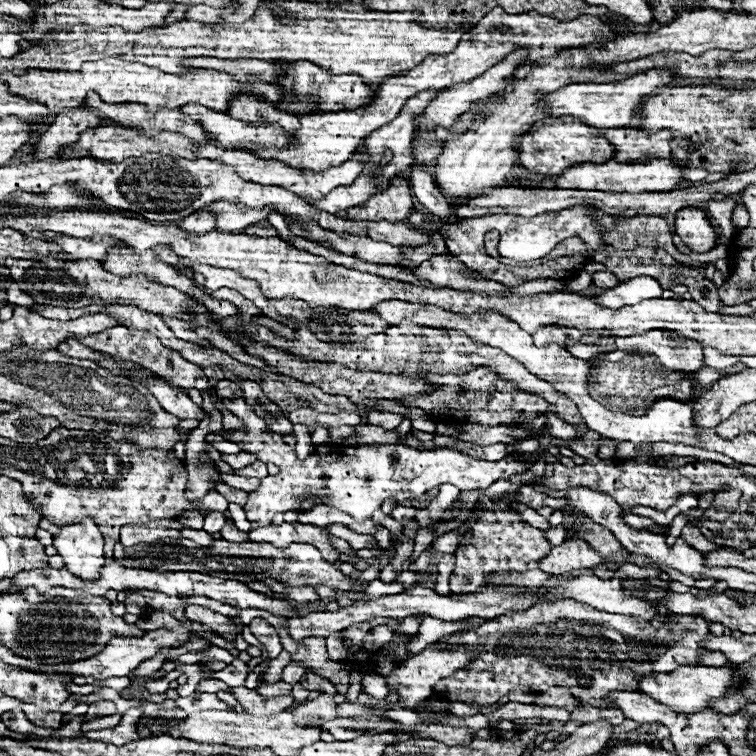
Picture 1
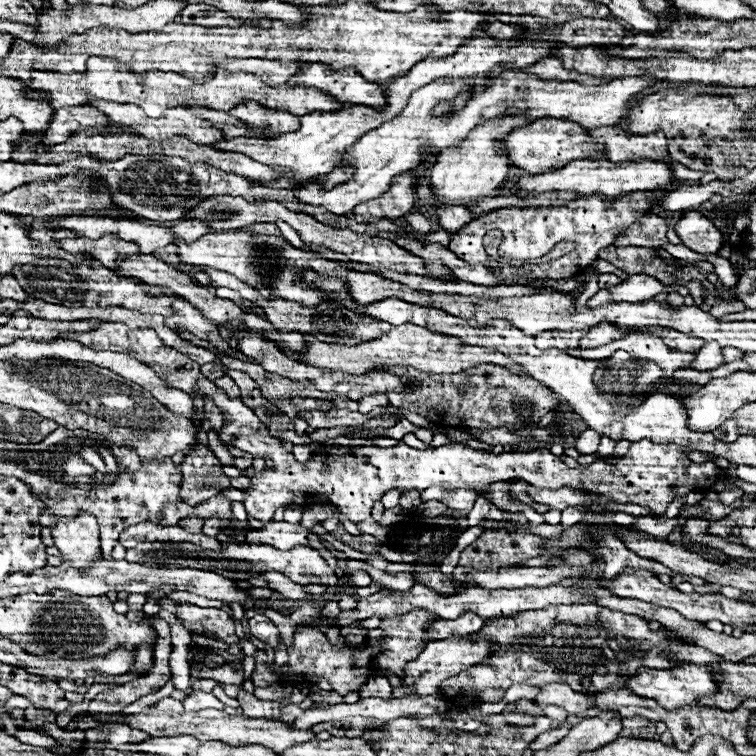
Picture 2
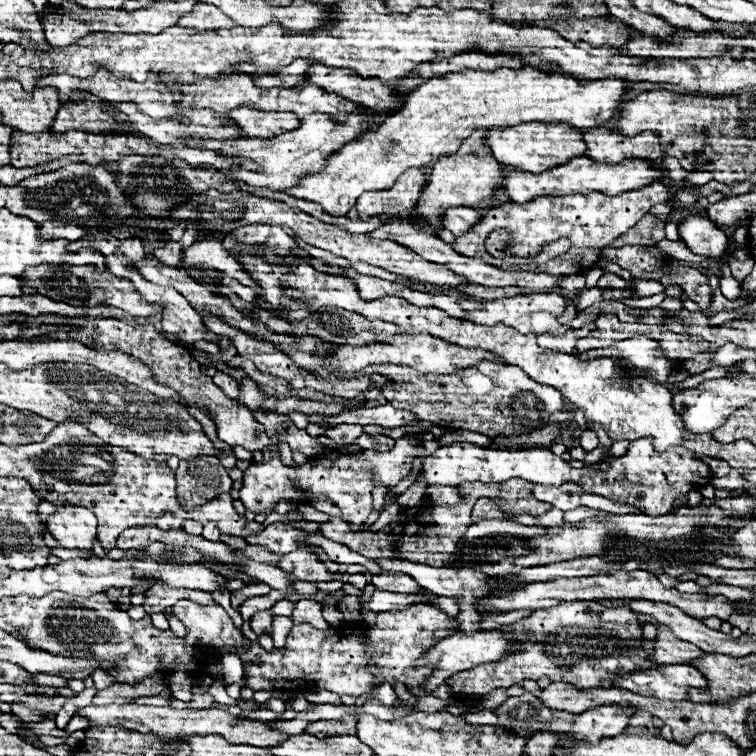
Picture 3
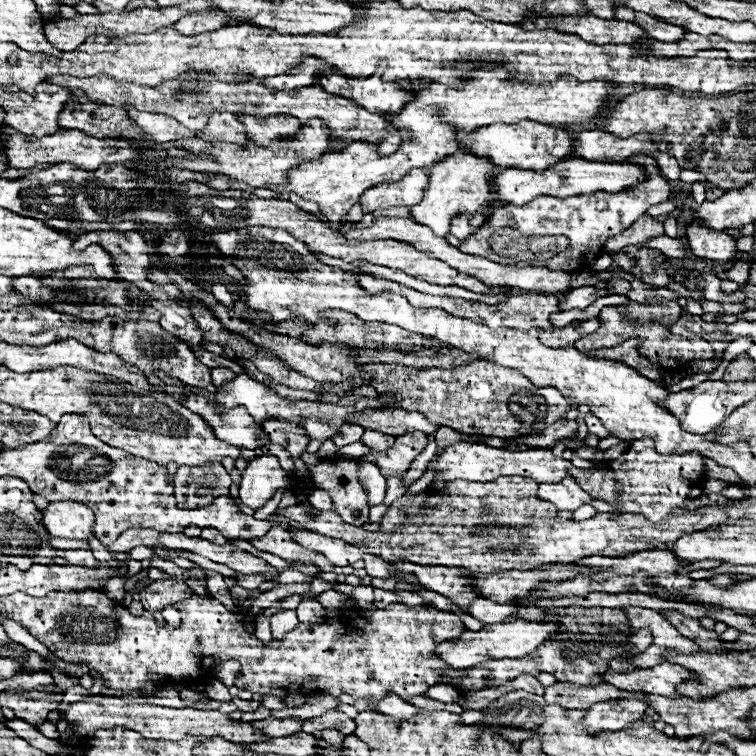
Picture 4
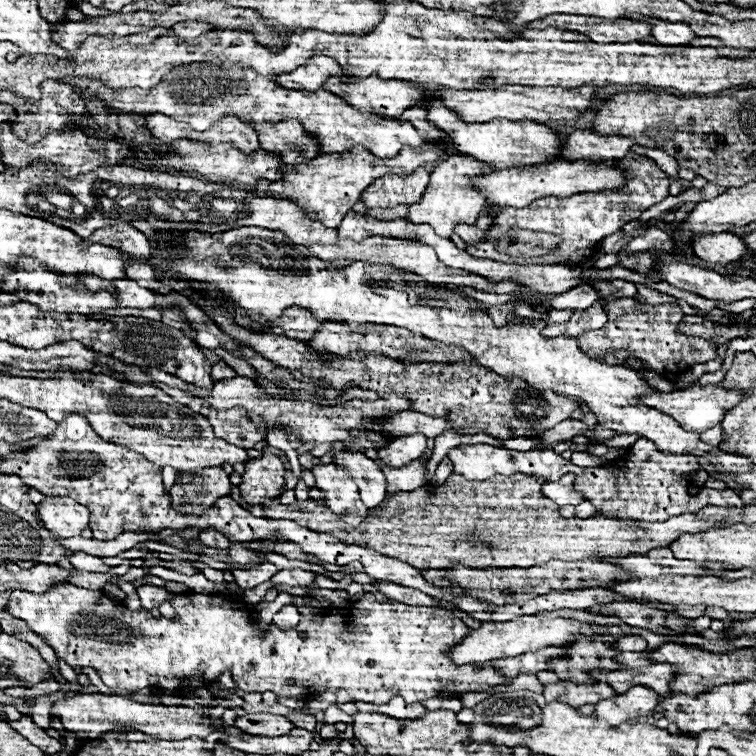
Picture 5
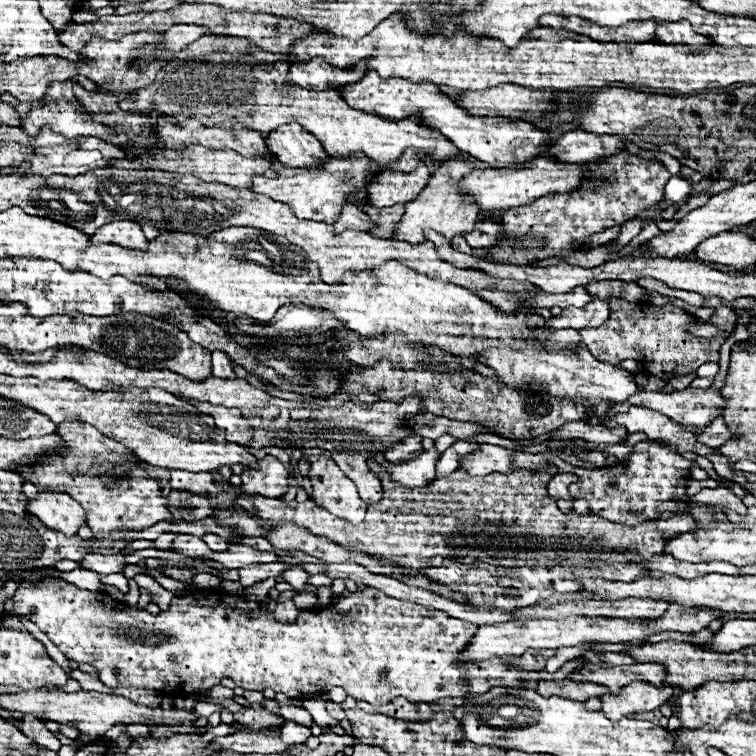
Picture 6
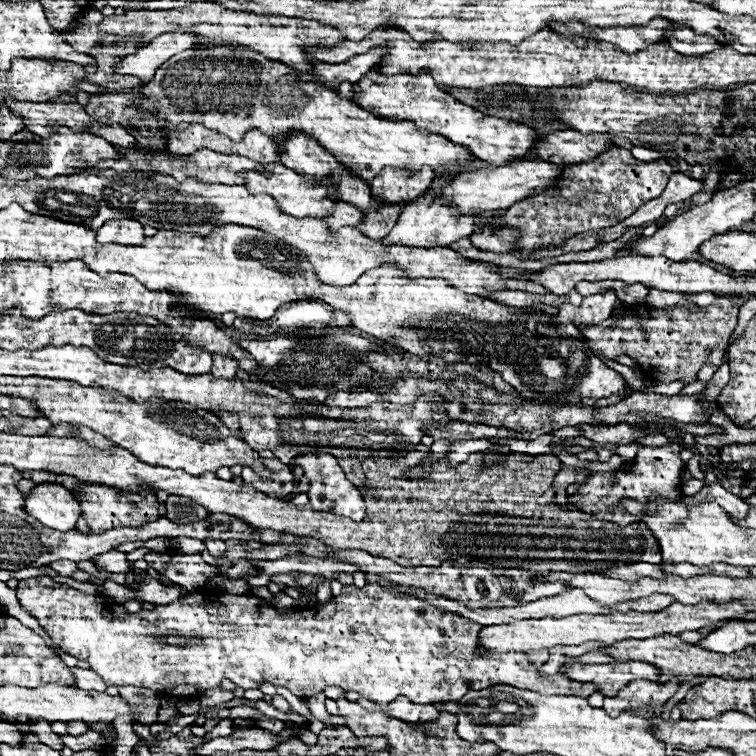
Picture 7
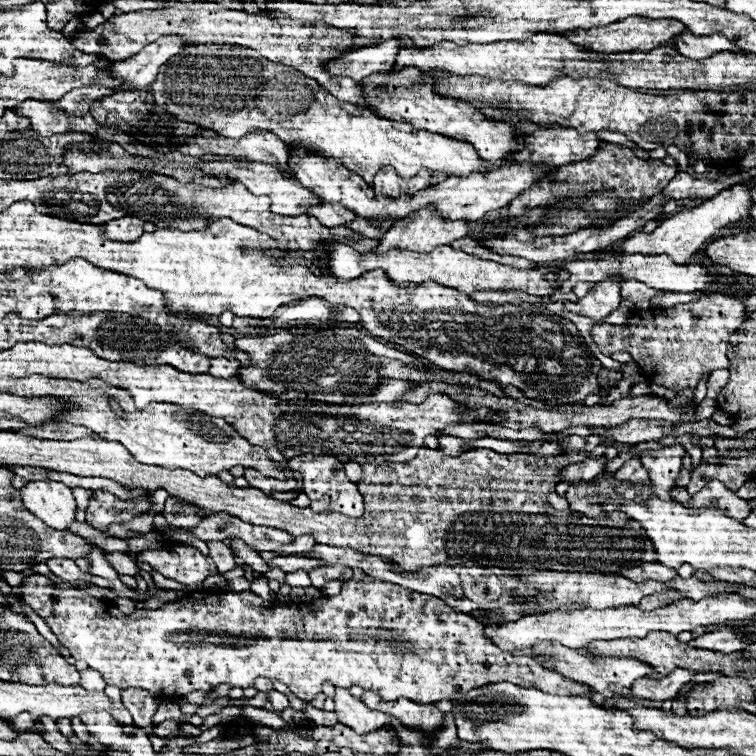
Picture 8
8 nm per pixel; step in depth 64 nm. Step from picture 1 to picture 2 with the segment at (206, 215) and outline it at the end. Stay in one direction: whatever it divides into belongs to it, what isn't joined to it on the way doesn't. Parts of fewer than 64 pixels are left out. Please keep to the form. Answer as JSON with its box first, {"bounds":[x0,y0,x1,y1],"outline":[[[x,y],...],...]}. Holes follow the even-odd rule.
{"bounds":[172,218,210,242],"outline":[[[184,218],[184,220],[178,220],[172,230],[178,232],[178,236],[184,240],[184,242],[194,242],[198,240],[200,236],[208,234],[210,232],[210,226],[206,220],[198,220],[198,218]]]}

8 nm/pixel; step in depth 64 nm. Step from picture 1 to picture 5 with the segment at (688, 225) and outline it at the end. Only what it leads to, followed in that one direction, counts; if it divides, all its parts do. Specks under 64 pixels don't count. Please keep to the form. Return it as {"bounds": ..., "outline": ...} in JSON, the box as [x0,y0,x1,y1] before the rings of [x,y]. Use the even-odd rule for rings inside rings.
{"bounds":[692,232,752,264],"outline":[[[720,232],[716,236],[712,234],[696,236],[692,238],[692,250],[698,258],[706,262],[720,262],[720,264],[742,262],[752,256],[752,252],[742,244],[742,240],[730,232]]]}

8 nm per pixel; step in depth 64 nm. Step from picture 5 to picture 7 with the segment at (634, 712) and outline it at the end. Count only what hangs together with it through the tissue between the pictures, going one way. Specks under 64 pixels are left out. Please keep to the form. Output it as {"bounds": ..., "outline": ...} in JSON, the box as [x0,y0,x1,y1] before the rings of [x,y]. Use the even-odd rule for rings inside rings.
{"bounds":[604,680,680,718],"outline":[[[634,680],[632,684],[624,686],[616,696],[612,698],[604,696],[604,710],[608,712],[608,716],[616,718],[622,712],[636,712],[646,706],[662,706],[676,694],[678,686],[680,682],[676,680],[666,684],[652,684],[650,680]]]}

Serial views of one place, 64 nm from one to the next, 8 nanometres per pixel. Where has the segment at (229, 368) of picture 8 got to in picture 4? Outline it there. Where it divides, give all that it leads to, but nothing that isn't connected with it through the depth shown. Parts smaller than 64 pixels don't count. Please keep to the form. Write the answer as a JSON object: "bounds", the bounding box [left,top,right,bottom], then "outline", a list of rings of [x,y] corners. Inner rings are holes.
{"bounds":[212,368,234,387],"outline":[[[214,368],[212,370],[212,382],[216,387],[222,386],[224,382],[228,382],[232,378],[234,378],[234,374],[230,370],[226,370],[226,368]]]}

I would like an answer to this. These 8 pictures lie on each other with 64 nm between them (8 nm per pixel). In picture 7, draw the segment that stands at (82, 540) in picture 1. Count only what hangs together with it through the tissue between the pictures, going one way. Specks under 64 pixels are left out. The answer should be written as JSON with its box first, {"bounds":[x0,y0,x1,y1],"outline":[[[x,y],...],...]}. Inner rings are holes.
{"bounds":[26,484,82,532],"outline":[[[38,484],[26,496],[26,512],[40,520],[44,526],[68,532],[76,528],[76,522],[82,514],[78,500],[60,484]]]}

